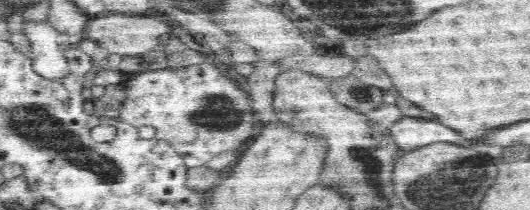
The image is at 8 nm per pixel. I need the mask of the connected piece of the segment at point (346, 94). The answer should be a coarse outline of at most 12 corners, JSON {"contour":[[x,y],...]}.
{"contour":[[352,75],[328,87],[338,103],[367,114],[384,105],[384,91],[368,91]]}

